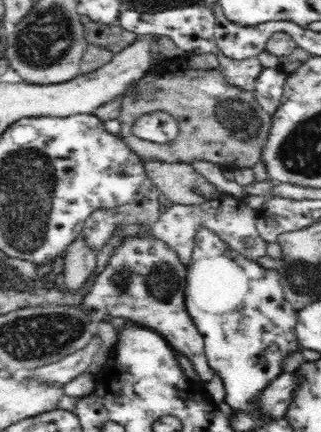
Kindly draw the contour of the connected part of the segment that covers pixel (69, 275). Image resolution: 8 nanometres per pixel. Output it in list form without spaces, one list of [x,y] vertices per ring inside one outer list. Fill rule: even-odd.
[[[82,234],[68,245],[64,257],[64,273],[60,286],[69,292],[76,292],[92,277],[96,269],[96,254]]]

